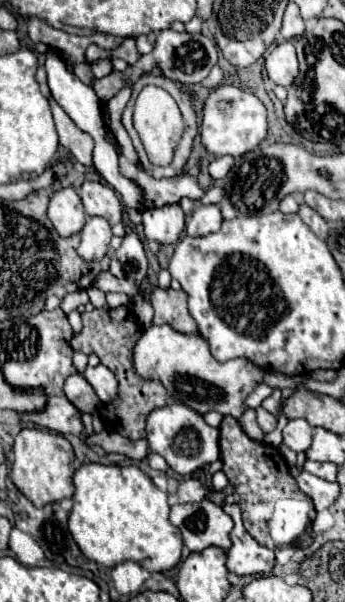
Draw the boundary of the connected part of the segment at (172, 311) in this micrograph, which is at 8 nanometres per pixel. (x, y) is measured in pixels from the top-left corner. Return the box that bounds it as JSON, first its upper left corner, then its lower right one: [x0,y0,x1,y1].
[151,288,197,334]

